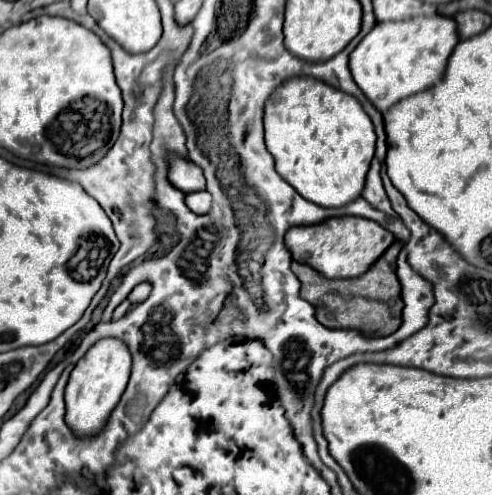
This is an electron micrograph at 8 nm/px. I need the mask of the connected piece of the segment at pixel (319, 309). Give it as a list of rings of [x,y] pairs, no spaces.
[[[395,242],[389,252],[385,252],[373,268],[369,268],[363,276],[353,280],[329,280],[315,272],[307,264],[293,262],[291,270],[301,282],[301,298],[315,306],[317,320],[331,330],[357,330],[369,338],[381,338],[395,332],[401,324],[401,286],[395,276],[395,262],[401,252],[401,242]]]

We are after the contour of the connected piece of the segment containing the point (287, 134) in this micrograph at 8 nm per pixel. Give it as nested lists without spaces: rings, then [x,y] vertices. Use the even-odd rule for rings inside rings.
[[[291,78],[289,82],[283,82],[265,104],[263,122],[265,142],[267,150],[275,158],[275,170],[305,200],[323,208],[339,208],[361,196],[365,176],[375,154],[375,130],[357,98],[341,90],[333,90],[331,86],[325,86],[313,78]]]

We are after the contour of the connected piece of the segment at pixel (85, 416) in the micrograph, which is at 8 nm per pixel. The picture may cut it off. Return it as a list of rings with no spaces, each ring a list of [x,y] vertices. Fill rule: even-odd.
[[[105,338],[99,340],[73,368],[71,378],[65,388],[65,422],[69,424],[71,432],[77,438],[91,438],[99,434],[107,422],[111,412],[121,400],[121,394],[125,392],[127,380],[131,372],[131,354],[121,340]]]

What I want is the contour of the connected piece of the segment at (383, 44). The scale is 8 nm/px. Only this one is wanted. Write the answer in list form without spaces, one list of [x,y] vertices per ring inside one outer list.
[[[433,16],[413,18],[409,22],[377,22],[377,28],[373,28],[351,52],[349,70],[367,100],[385,114],[403,98],[439,84],[445,74],[447,60],[457,44],[459,36],[453,18]]]

